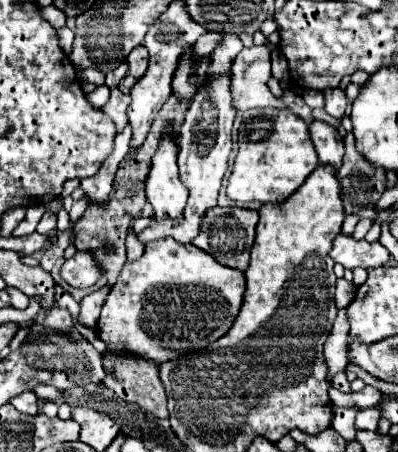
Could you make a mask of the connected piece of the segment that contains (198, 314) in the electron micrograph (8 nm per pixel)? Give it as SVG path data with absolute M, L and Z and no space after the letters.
M163 238L159 242L149 242L145 246L145 254L139 260L127 262L123 266L115 286L107 296L107 302L103 304L97 332L113 352L131 352L133 356L141 356L143 360L161 364L167 360L175 360L185 352L205 350L209 344L219 340L237 318L237 312L243 304L243 292L243 272L217 264L213 256L201 252L193 244L181 244L177 240Z

